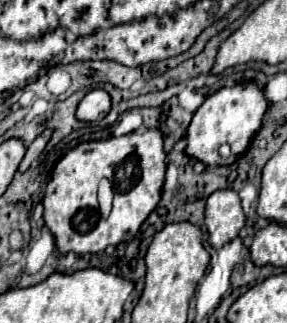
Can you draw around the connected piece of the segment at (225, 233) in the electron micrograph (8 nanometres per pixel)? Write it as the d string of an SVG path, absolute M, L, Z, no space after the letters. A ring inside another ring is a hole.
M218 190L206 202L208 242L216 250L234 240L244 226L244 212L236 190Z

